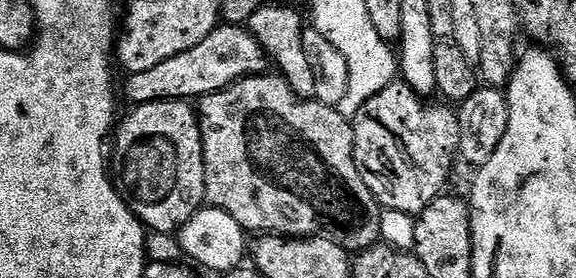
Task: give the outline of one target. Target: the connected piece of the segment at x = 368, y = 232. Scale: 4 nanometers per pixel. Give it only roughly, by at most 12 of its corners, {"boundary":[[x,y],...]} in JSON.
{"boundary":[[282,75],[198,114],[206,204],[360,253],[382,206],[338,108]]}

